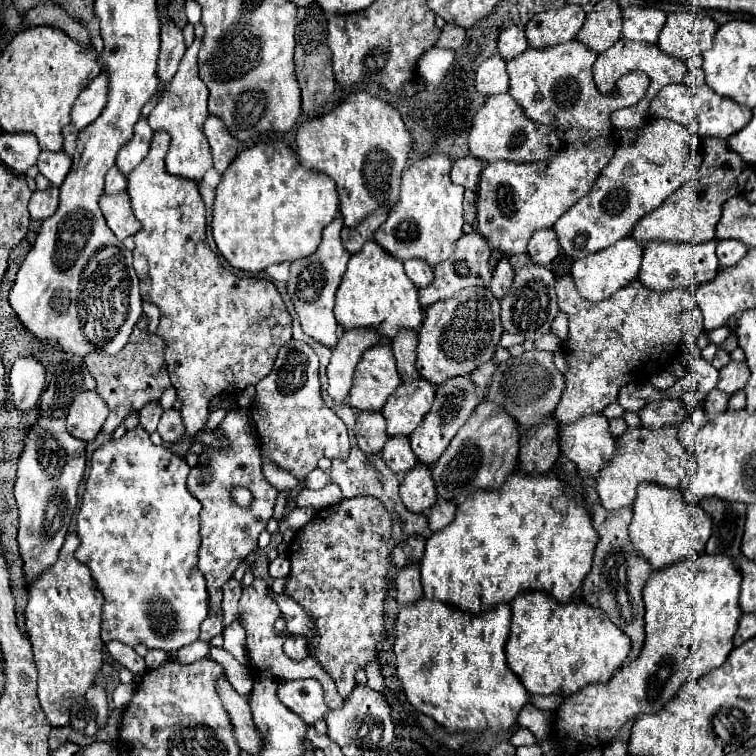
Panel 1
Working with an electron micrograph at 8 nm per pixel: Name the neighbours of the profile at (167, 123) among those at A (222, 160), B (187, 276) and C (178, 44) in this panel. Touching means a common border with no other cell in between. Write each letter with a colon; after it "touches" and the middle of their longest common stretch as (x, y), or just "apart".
A: touches (207, 141)
B: touches (165, 156)
C: touches (178, 65)

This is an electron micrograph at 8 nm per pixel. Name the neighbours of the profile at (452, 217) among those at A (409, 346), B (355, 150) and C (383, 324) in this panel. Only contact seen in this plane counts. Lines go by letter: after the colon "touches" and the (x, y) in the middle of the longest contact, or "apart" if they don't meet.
A: apart
B: touches (399, 187)
C: touches (386, 251)

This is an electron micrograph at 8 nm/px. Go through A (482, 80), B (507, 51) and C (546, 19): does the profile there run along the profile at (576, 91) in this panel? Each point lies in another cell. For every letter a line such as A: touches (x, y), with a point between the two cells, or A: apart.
A: touches (508, 75)
B: touches (518, 55)
C: touches (552, 45)

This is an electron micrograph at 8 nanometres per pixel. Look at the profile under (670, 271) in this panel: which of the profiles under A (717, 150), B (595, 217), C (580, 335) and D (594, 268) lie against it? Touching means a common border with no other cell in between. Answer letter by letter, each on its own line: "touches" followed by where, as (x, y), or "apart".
A: touches (679, 241)
B: apart
C: touches (660, 290)
D: touches (640, 261)

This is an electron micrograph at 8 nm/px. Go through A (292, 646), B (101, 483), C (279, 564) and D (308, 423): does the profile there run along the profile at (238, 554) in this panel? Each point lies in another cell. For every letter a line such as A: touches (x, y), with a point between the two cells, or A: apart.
A: apart
B: touches (199, 537)
C: apart
D: touches (255, 433)

